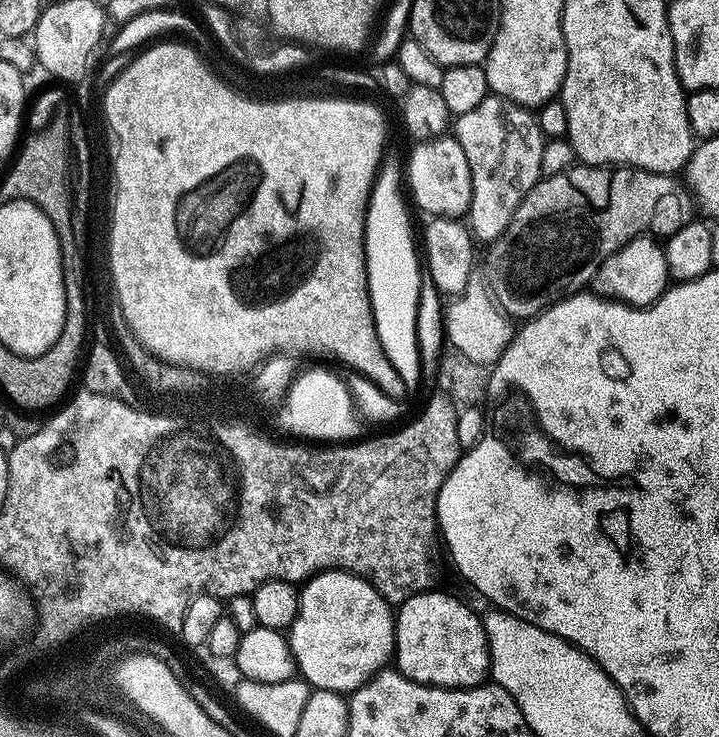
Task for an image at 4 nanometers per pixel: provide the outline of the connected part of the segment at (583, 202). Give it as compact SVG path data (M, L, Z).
M581 164L562 174L543 177L527 192L503 233L489 245L485 275L500 310L513 319L529 320L557 301L581 291L591 283L598 266L610 254L651 225L656 201L672 183L667 175L641 168Z

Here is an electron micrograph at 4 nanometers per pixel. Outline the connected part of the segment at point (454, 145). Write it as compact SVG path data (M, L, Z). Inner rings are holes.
M445 134L438 140L426 140L415 145L412 157L406 160L406 184L412 187L416 204L429 217L447 216L460 218L472 205L472 179L470 162L462 154L462 146L451 135Z

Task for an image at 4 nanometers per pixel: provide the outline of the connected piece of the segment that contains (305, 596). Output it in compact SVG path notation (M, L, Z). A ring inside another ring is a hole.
M333 570L331 572L320 572L316 576L313 576L311 580L307 581L307 583L299 589L299 593L299 612L294 618L290 631L287 633L288 645L292 648L292 656L296 659L299 675L303 677L313 689L351 694L355 692L357 688L363 686L365 682L371 680L376 673L383 672L389 667L396 650L396 617L394 615L393 605L385 600L384 595L382 595L373 584L366 582L361 576L353 576L350 572L338 572Z

